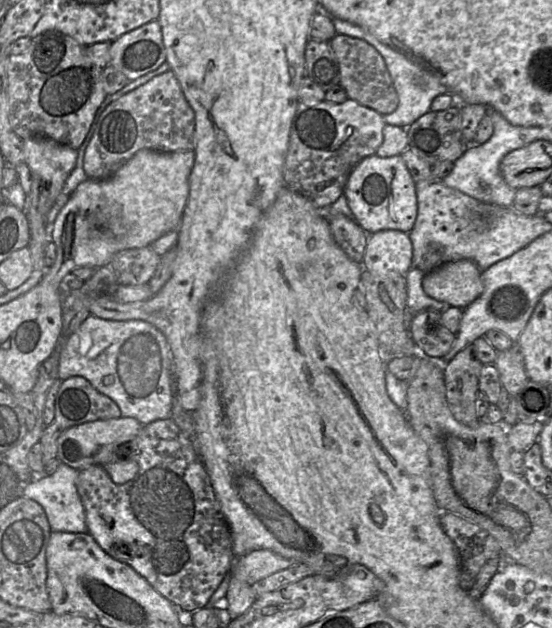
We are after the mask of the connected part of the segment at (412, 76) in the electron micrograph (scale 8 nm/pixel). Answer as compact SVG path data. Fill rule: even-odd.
M332 18L332 20L336 34L364 40L372 45L383 57L399 98L397 109L392 113L382 115L386 124L407 129L418 118L430 111L431 103L436 96L447 93L448 89L446 86L443 85L430 71L412 62L401 53L391 49L389 46L383 44L368 31L356 24L339 18Z

